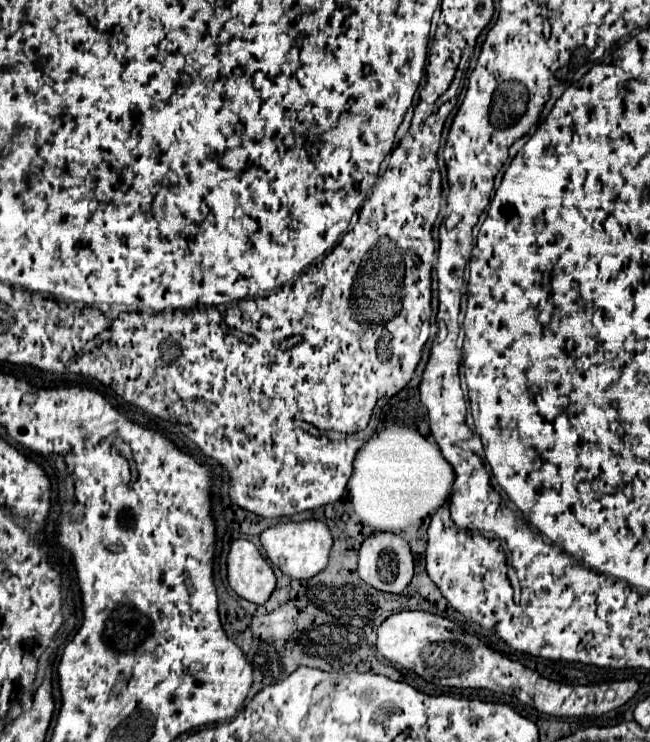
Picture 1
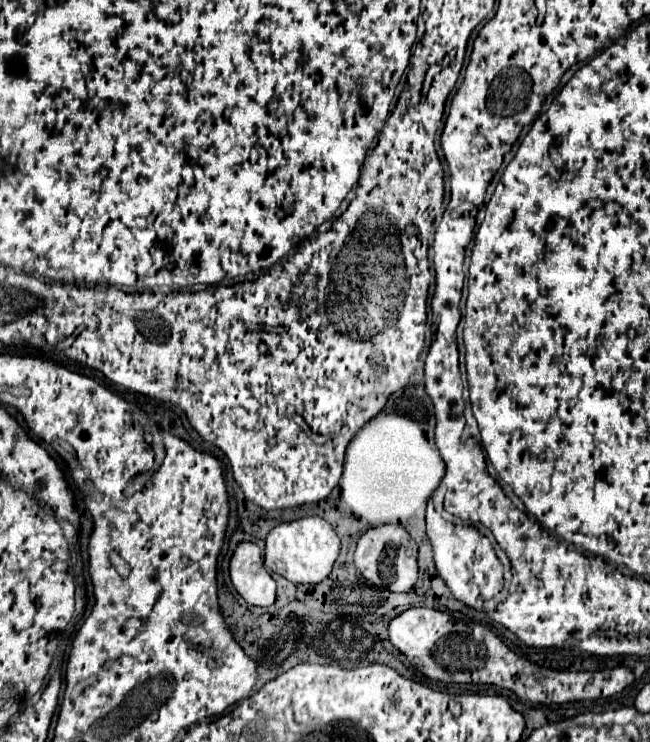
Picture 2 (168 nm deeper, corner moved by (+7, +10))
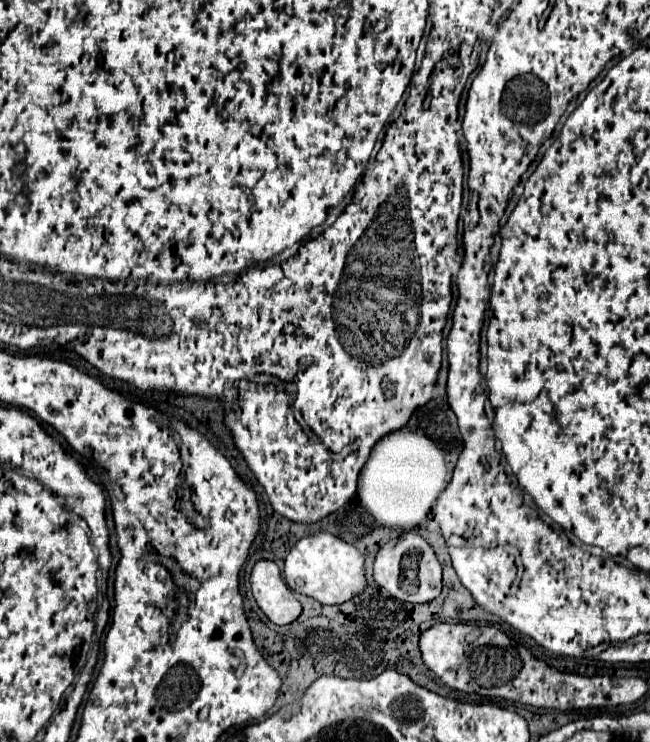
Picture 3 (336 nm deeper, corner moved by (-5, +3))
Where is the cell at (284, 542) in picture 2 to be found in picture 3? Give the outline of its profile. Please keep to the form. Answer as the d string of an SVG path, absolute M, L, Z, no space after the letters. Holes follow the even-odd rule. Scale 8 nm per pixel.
M332 533L308 535L302 537L284 559L284 581L290 589L316 599L322 605L338 605L364 591L364 555Z

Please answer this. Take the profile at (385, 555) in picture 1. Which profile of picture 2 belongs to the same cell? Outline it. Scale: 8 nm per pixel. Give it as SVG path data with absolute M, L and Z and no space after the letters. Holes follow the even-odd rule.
M384 524L370 528L360 540L354 554L354 564L378 588L386 588L390 592L408 592L414 588L418 580L418 544L410 538L410 534L402 526Z

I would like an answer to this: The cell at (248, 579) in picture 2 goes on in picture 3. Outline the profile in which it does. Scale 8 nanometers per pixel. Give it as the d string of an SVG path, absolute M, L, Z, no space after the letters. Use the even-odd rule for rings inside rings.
M256 561L250 575L250 585L258 607L272 623L288 625L302 613L302 605L282 581L280 569L274 561Z

